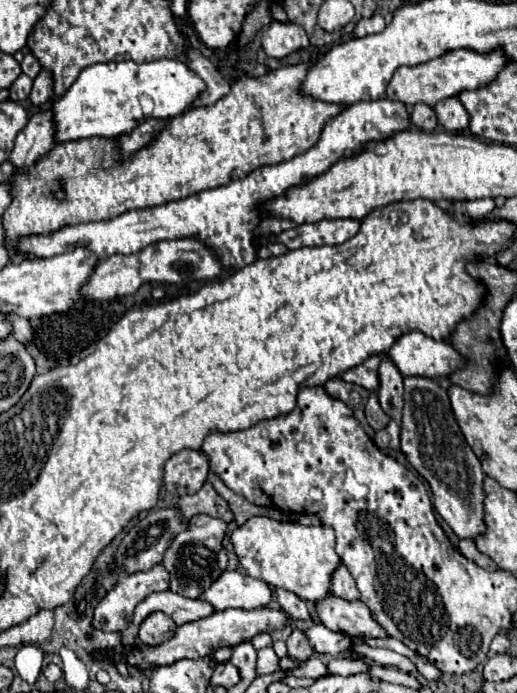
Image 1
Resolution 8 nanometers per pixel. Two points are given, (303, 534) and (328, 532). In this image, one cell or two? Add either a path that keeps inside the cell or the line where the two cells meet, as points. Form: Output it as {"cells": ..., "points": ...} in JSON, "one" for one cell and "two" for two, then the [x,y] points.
{"cells":"one","points":[[314,542],[328,533]]}

